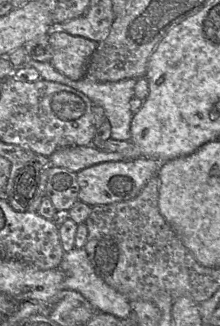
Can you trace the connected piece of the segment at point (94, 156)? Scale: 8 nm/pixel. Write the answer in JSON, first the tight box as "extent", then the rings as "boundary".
{"extent":[48,145,127,173],"boundary":[[[93,145],[61,148],[48,159],[51,166],[66,168],[74,173],[99,163],[127,160],[121,154],[106,153]]]}

